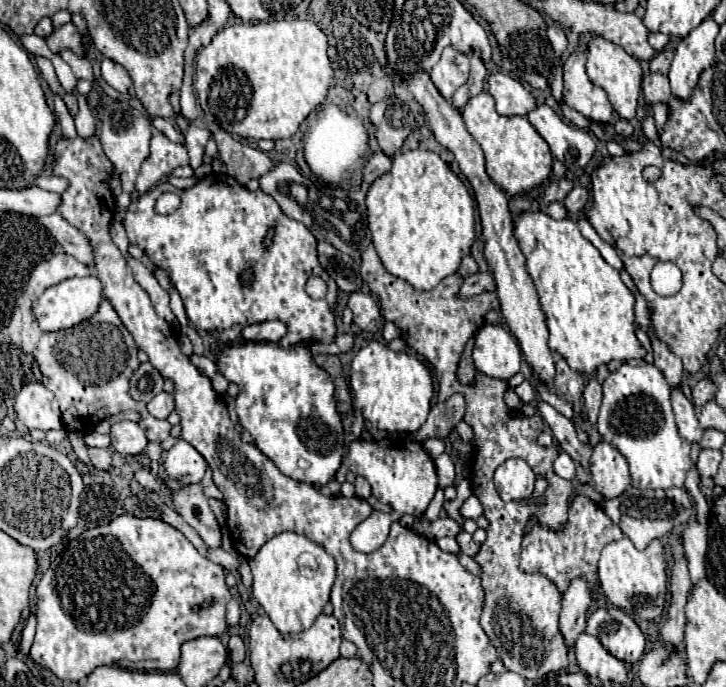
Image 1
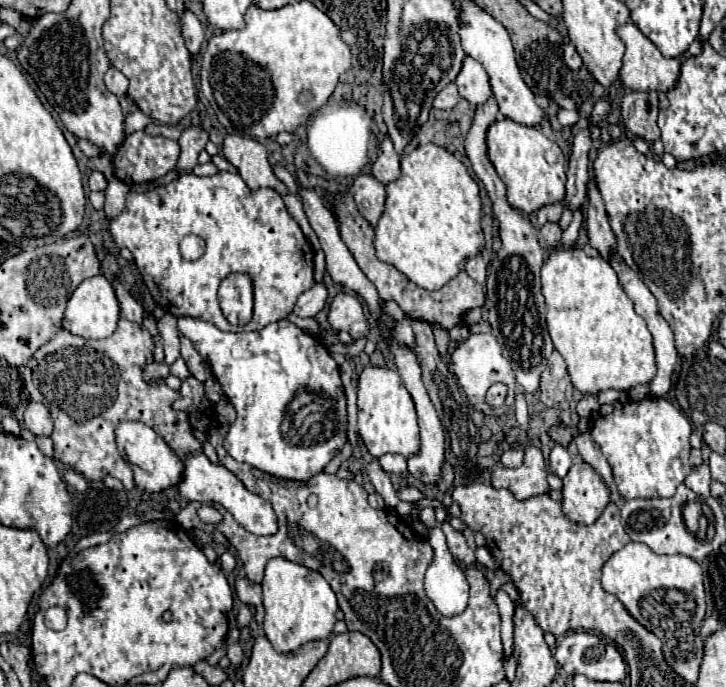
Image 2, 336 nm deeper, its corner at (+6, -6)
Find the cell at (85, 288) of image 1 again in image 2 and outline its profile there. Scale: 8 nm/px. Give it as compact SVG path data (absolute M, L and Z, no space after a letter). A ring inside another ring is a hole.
M103 274L93 276L89 280L83 280L73 296L67 302L65 316L63 316L63 328L69 330L71 334L83 336L83 338L105 338L115 332L119 320L119 304L113 292L113 286L107 282Z

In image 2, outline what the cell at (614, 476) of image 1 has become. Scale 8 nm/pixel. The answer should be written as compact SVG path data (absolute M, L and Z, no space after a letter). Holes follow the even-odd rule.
M573 464L563 478L565 516L579 524L593 524L609 502L609 488L605 488L605 480L601 480L589 464Z

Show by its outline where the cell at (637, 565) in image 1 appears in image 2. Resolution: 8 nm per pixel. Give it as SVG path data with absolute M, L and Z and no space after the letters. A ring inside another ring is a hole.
M629 542L603 564L603 590L617 596L625 610L661 640L681 638L697 630L705 618L701 566L687 556L659 556L649 546Z

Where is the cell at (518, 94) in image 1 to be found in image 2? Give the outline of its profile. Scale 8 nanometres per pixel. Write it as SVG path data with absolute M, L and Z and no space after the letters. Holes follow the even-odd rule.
M471 56L465 58L463 68L461 68L459 76L455 78L455 84L459 86L461 98L469 100L475 106L481 106L481 104L485 104L485 100L493 98L493 90L491 90L485 68Z

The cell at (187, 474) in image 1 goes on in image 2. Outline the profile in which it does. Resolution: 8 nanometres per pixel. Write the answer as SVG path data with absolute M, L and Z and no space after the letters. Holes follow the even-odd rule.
M199 452L199 454L193 454L193 456L187 456L183 460L183 476L181 476L181 482L177 484L177 490L183 498L187 500L197 500L197 502L207 502L207 500L213 500L213 502L219 502L223 504L223 508L227 512L231 512L235 516L235 520L247 528L249 532L253 534L259 534L259 536L267 536L267 534L273 534L277 532L277 518L275 518L275 512L271 508L269 502L265 502L263 498L259 498L257 494L249 492L241 480L235 478L235 474L231 474L225 466L221 464L211 464L209 458Z

